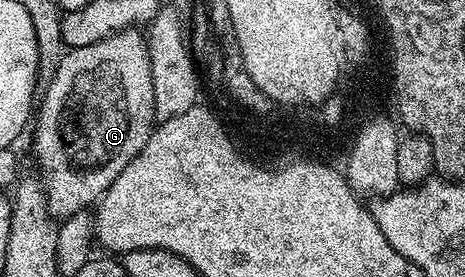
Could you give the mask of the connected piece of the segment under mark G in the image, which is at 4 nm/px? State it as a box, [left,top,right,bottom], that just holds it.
[33,30,156,217]

